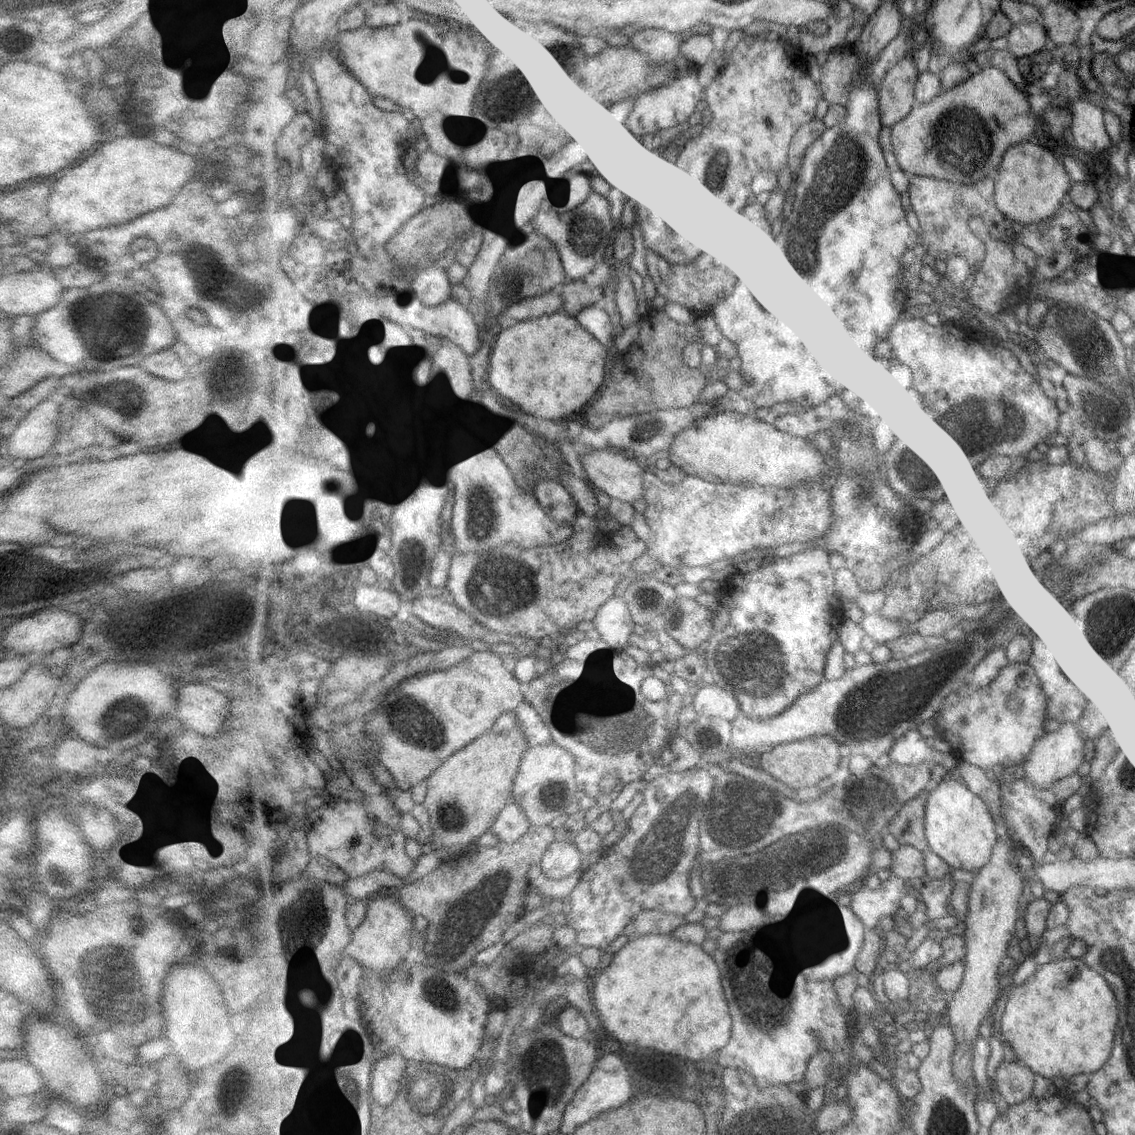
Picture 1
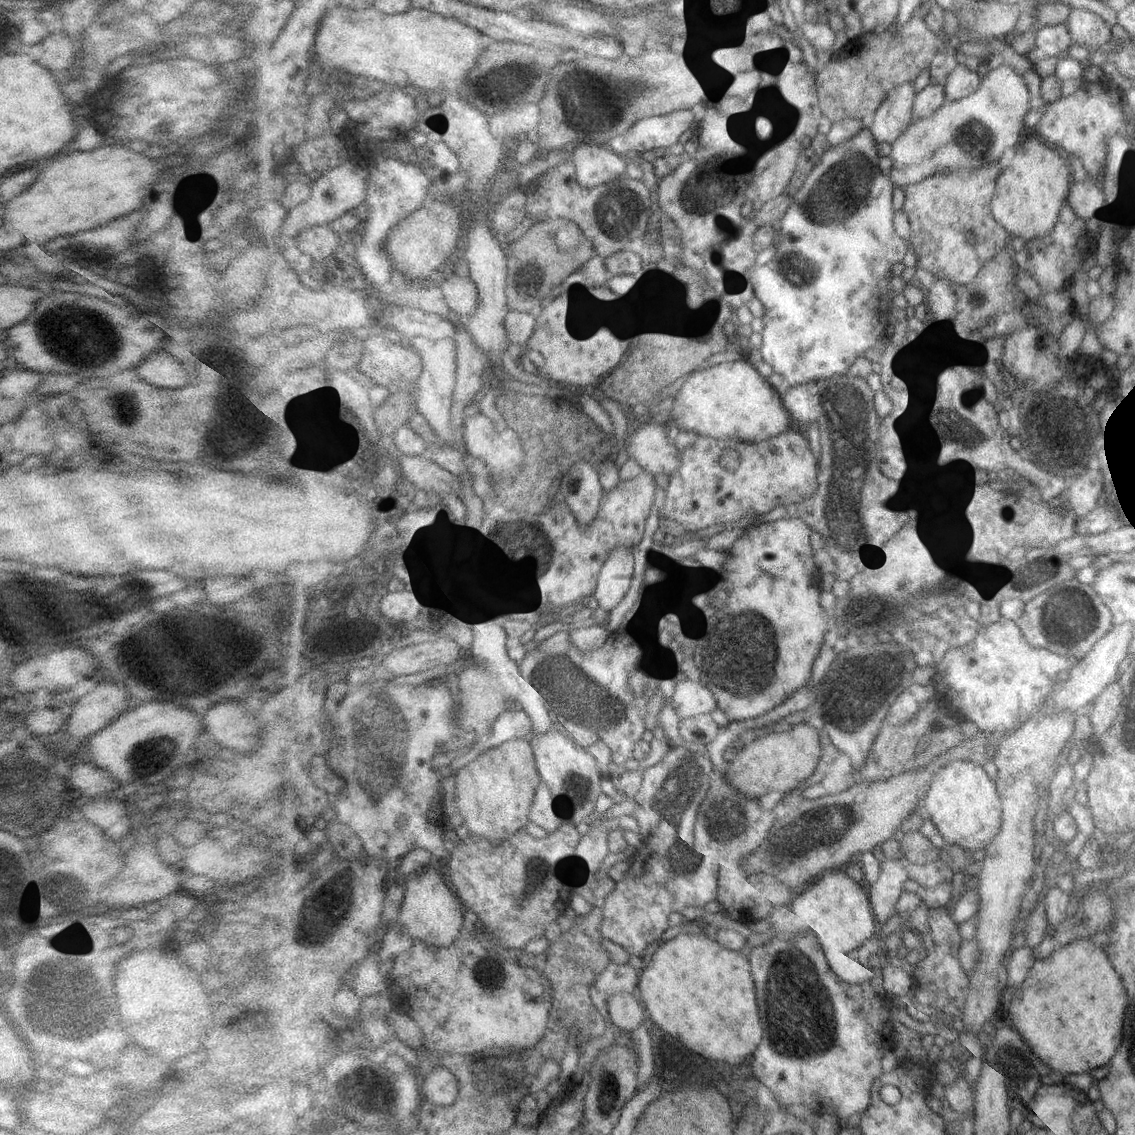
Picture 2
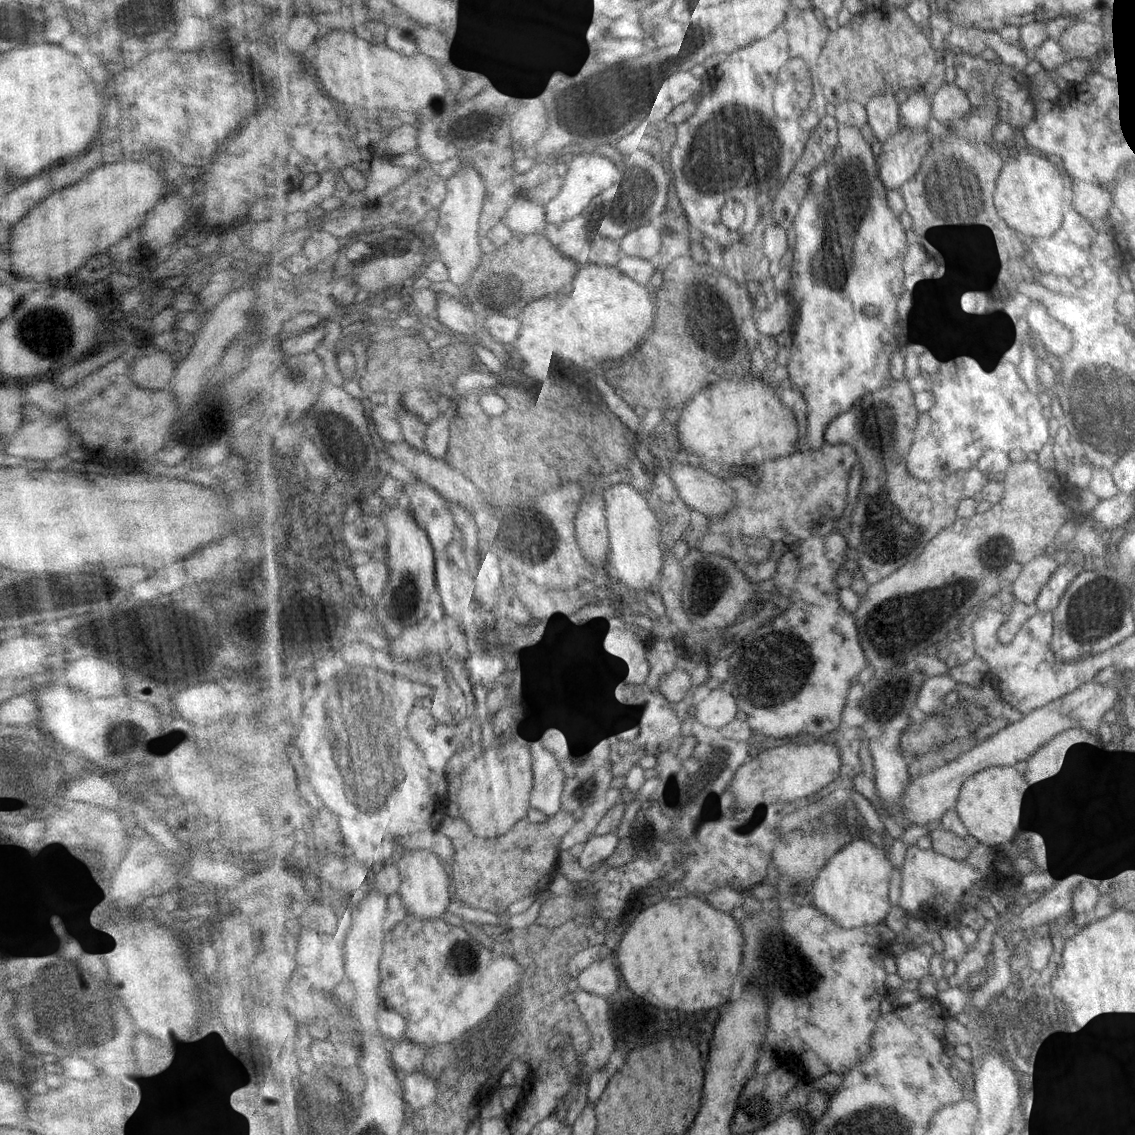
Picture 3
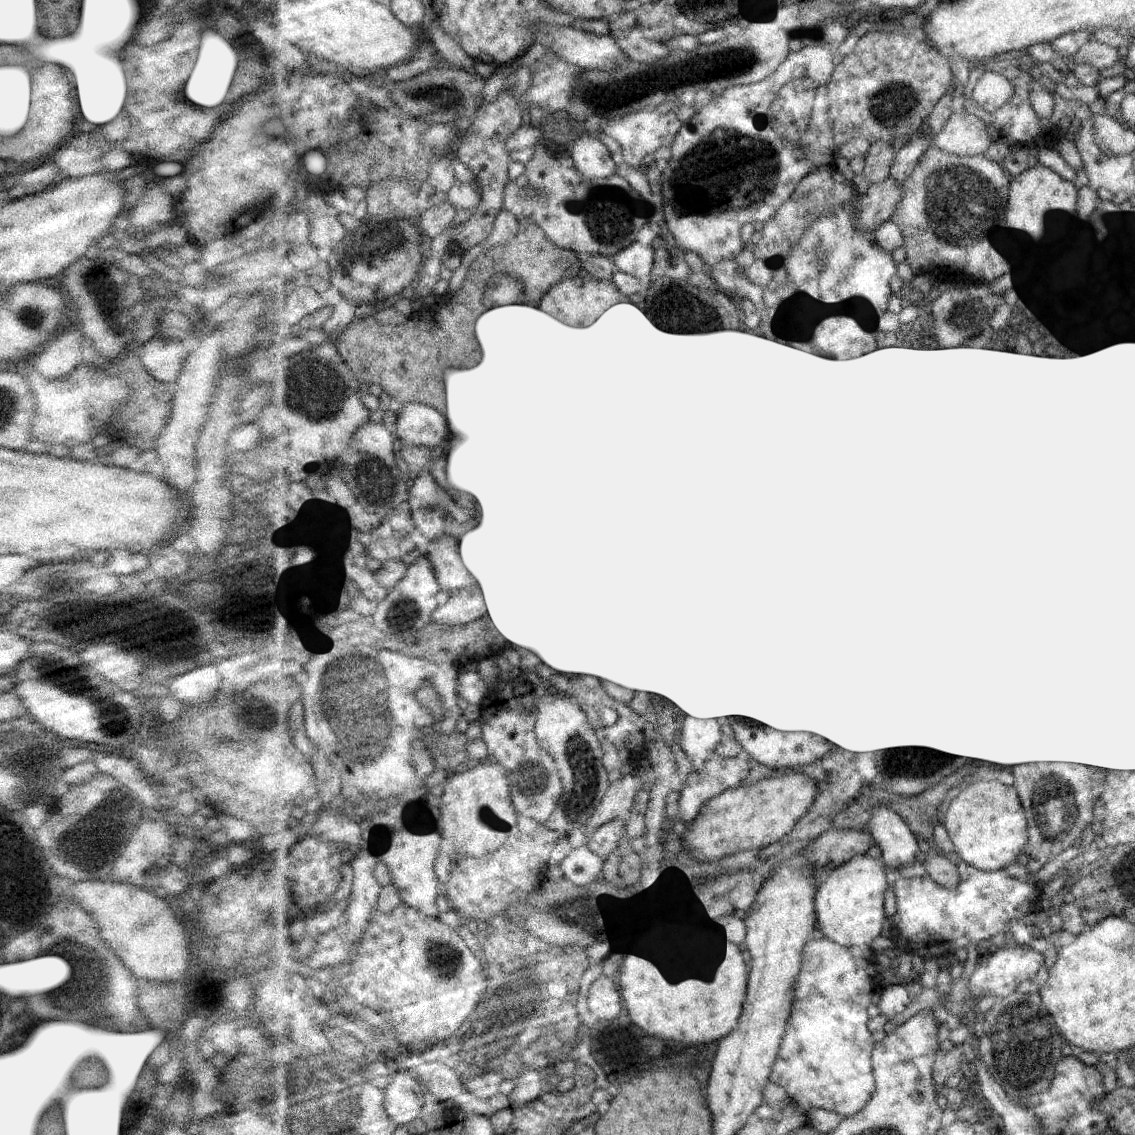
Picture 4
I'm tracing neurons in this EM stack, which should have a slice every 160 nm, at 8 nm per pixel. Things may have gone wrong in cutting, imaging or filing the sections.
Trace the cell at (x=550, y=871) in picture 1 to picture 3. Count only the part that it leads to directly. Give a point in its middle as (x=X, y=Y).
(x=582, y=832)

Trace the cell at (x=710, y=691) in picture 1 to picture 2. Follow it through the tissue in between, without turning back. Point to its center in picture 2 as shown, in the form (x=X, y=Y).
(x=690, y=699)

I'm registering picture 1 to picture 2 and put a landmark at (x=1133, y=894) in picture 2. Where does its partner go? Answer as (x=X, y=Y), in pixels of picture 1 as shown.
(x=1131, y=914)

